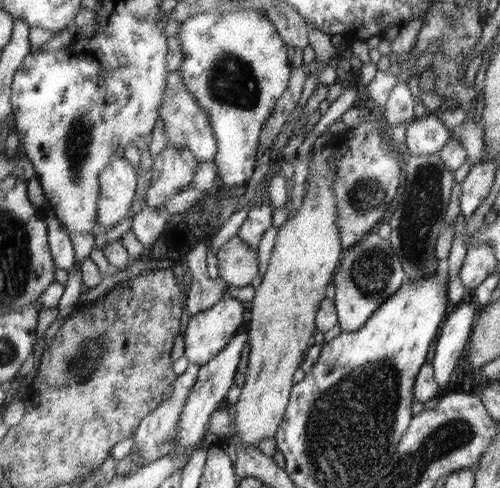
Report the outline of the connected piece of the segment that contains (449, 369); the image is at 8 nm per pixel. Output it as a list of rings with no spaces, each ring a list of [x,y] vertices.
[[[462,301],[459,305],[454,305],[443,325],[440,325],[431,363],[440,392],[448,388],[456,363],[466,351],[474,327],[474,317],[476,317],[476,302]]]

